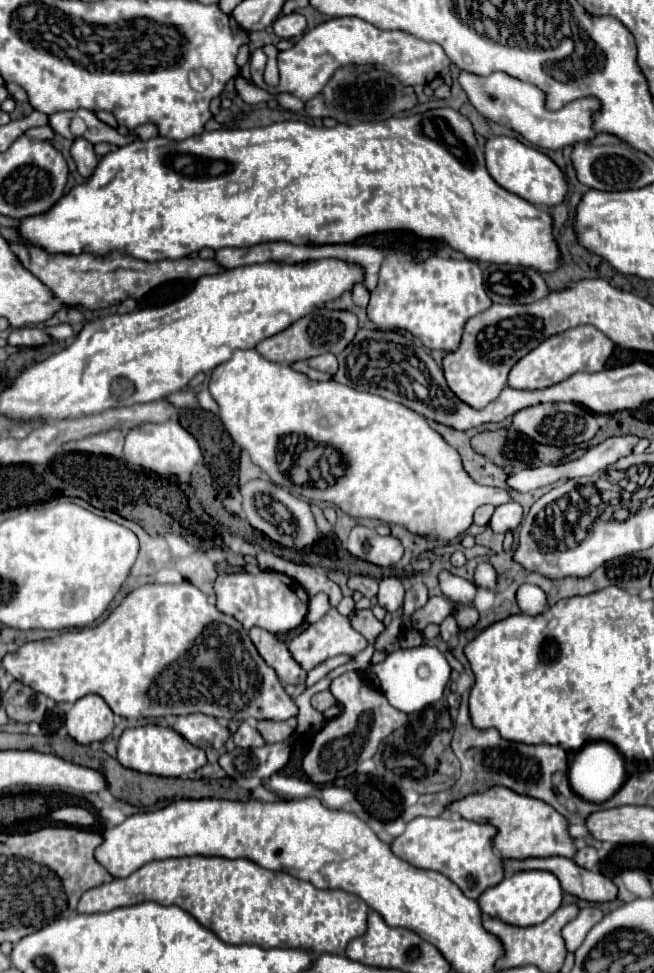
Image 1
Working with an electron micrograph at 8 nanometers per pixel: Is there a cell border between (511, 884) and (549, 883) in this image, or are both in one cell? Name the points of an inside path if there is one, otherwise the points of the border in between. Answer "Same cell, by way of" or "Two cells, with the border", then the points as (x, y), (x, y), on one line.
Same cell, by way of (510, 891), (520, 895), (528, 895), (538, 885)

